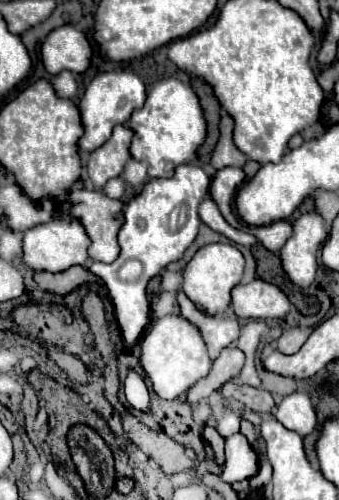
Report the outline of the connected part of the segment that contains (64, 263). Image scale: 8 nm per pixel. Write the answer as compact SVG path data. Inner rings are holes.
M59 216L53 218L47 224L39 224L35 228L29 228L23 238L23 262L31 266L35 272L47 270L47 272L61 272L67 270L75 264L85 264L87 262L87 246L91 244L85 226L77 218L69 216Z

